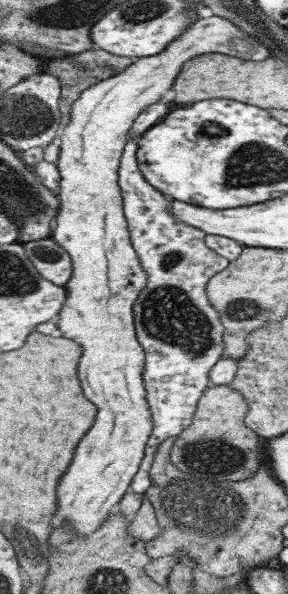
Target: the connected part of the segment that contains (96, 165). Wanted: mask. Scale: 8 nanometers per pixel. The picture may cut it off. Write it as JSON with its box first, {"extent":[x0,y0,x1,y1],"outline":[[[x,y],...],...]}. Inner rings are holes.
{"extent":[51,16,249,535],"outline":[[[221,16],[198,18],[156,56],[131,60],[129,67],[91,85],[71,104],[70,120],[62,132],[60,153],[55,163],[60,173],[60,189],[57,197],[61,207],[57,212],[57,227],[51,238],[65,249],[72,262],[71,277],[64,285],[67,299],[64,301],[63,309],[60,309],[59,329],[63,337],[77,341],[82,347],[79,379],[85,397],[97,405],[97,417],[95,417],[97,421],[89,429],[89,433],[79,441],[75,449],[75,457],[65,477],[61,477],[61,485],[57,487],[57,499],[59,499],[57,513],[52,519],[53,529],[64,523],[72,527],[78,535],[89,535],[97,531],[116,510],[123,495],[129,492],[153,429],[142,378],[145,354],[136,337],[132,310],[135,300],[147,285],[148,275],[143,270],[130,240],[128,225],[124,219],[123,198],[118,184],[118,169],[124,145],[128,142],[128,131],[145,108],[159,101],[172,88],[186,61],[205,53],[235,55],[233,49],[229,47],[231,37],[249,39],[249,34],[245,34],[233,25],[231,20]]]}

